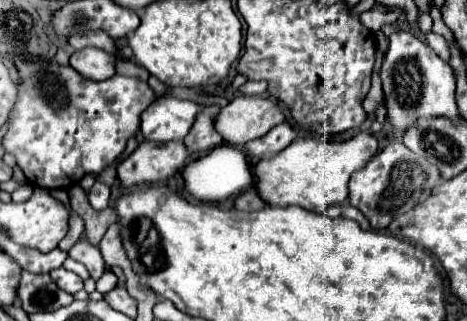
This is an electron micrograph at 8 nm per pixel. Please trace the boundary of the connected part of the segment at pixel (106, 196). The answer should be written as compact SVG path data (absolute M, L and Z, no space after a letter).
M94 183L88 199L90 199L92 209L96 209L96 211L106 209L106 205L108 205L106 201L110 201L110 187L106 187L106 185L102 185L102 183Z

